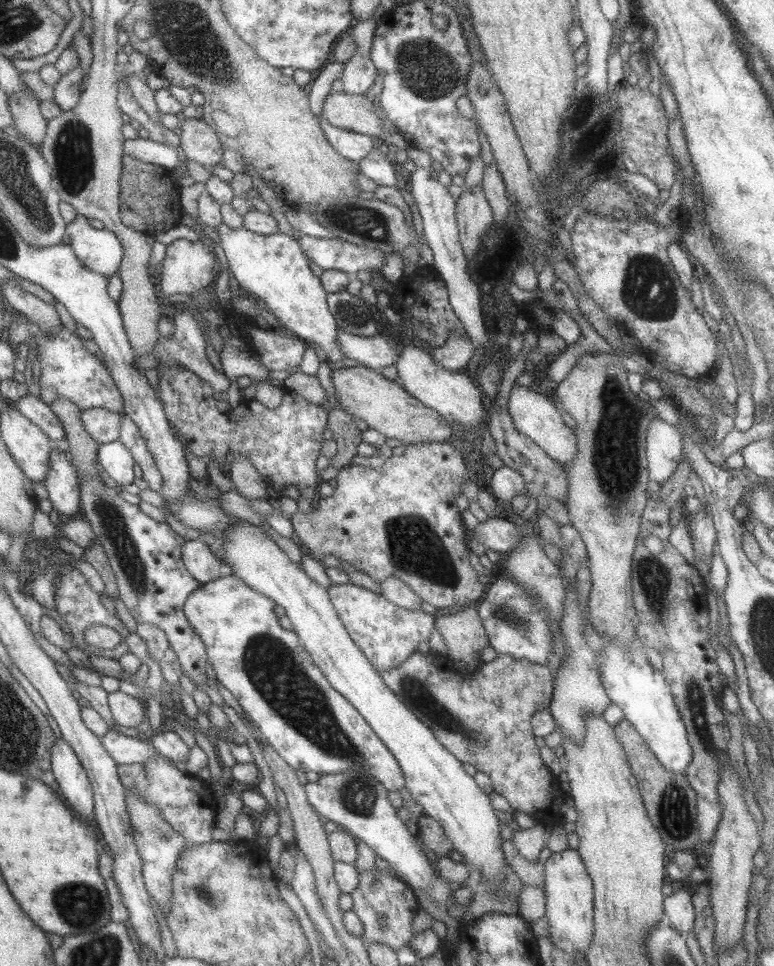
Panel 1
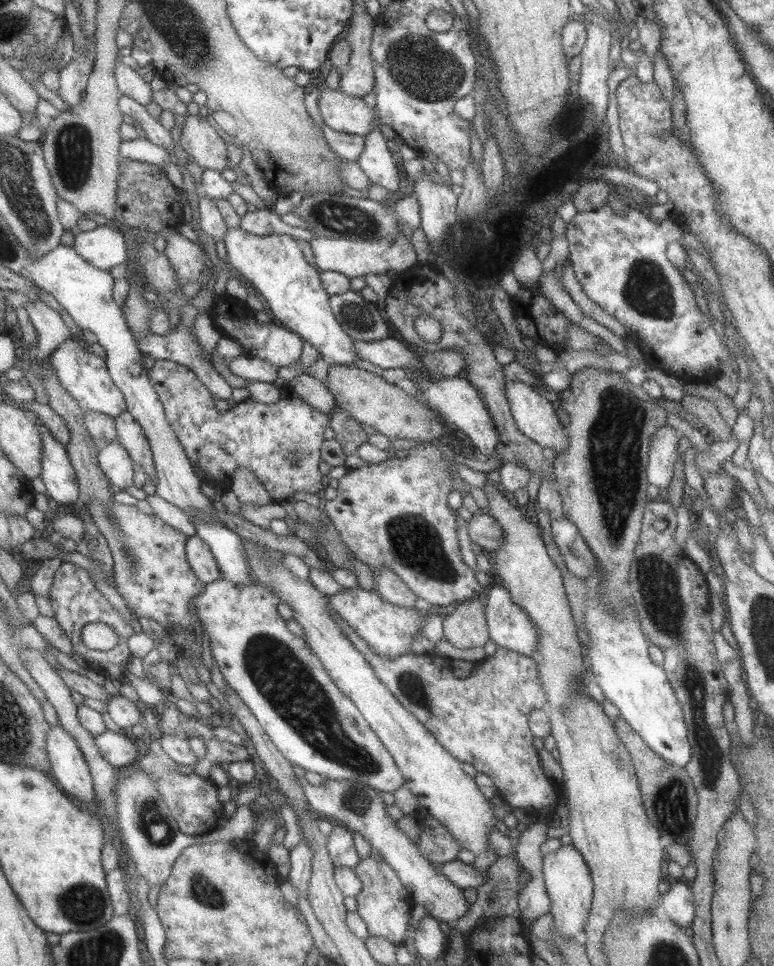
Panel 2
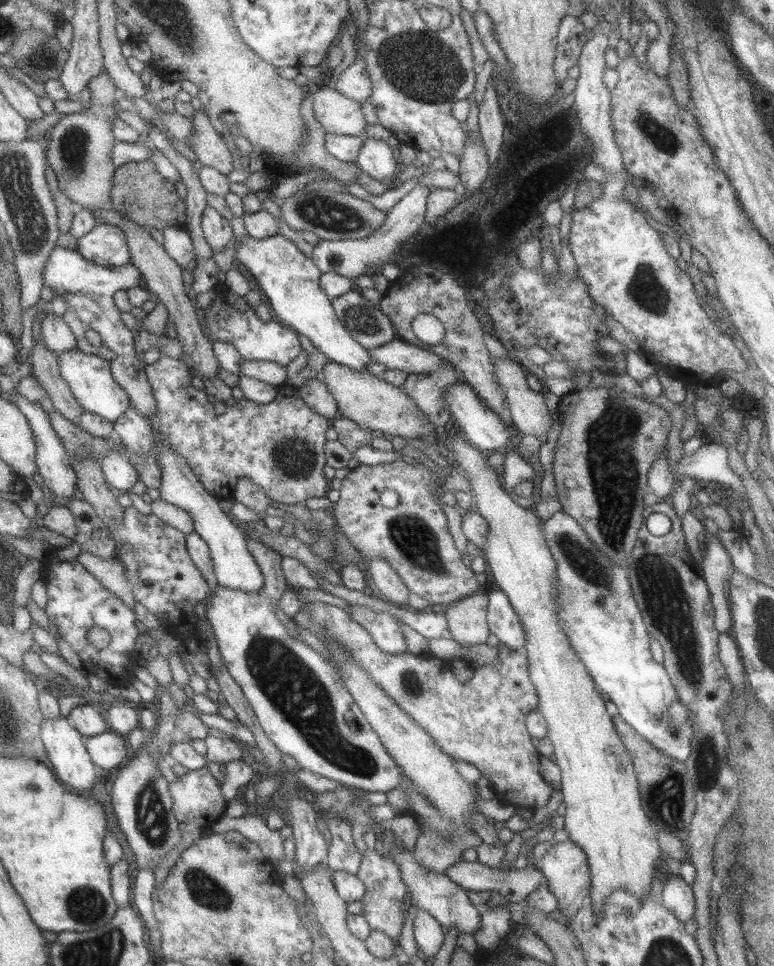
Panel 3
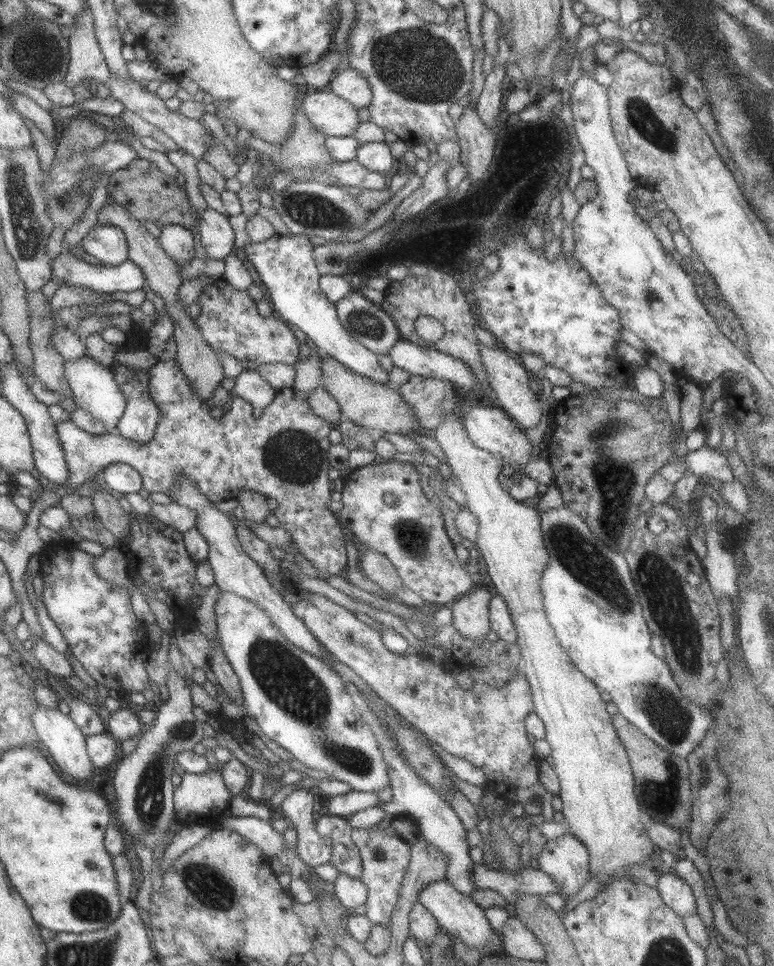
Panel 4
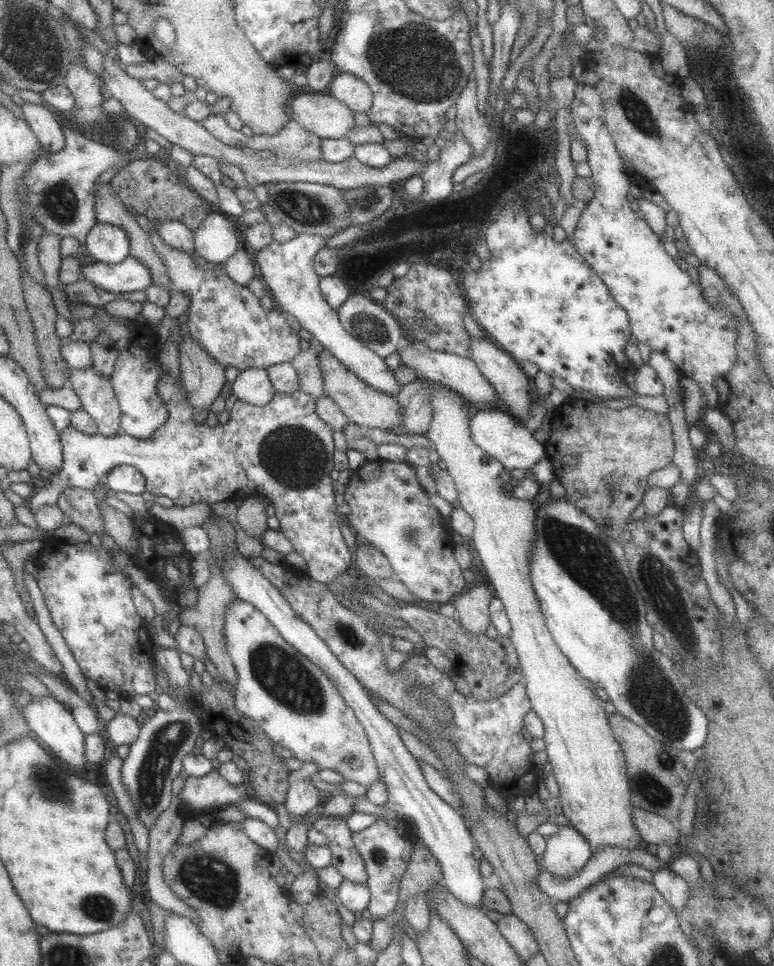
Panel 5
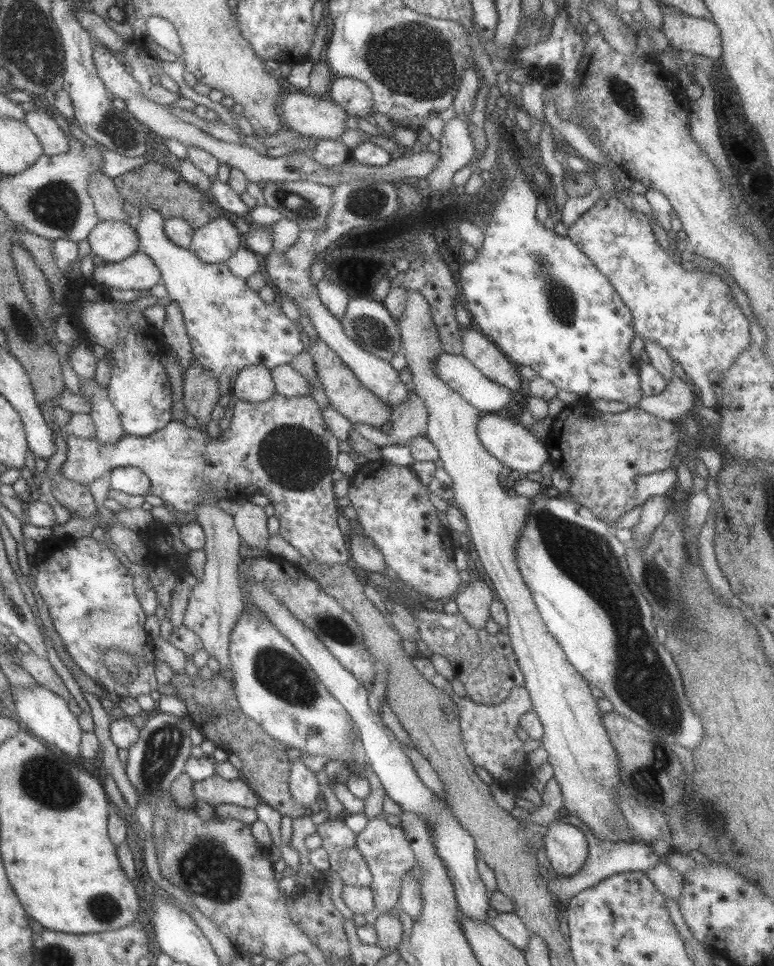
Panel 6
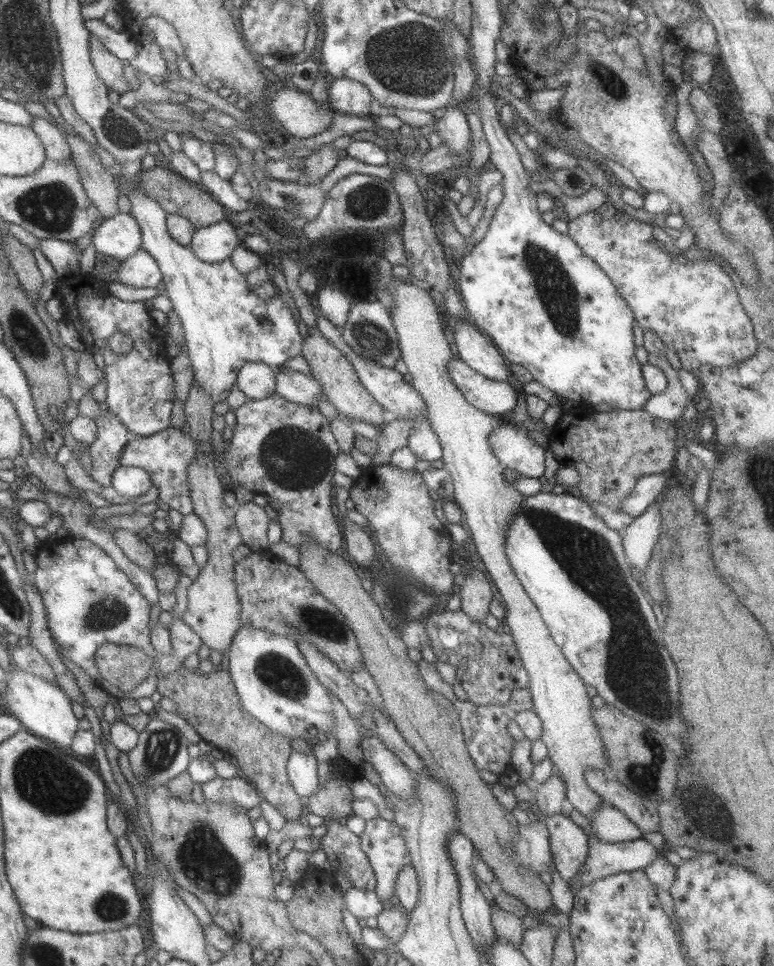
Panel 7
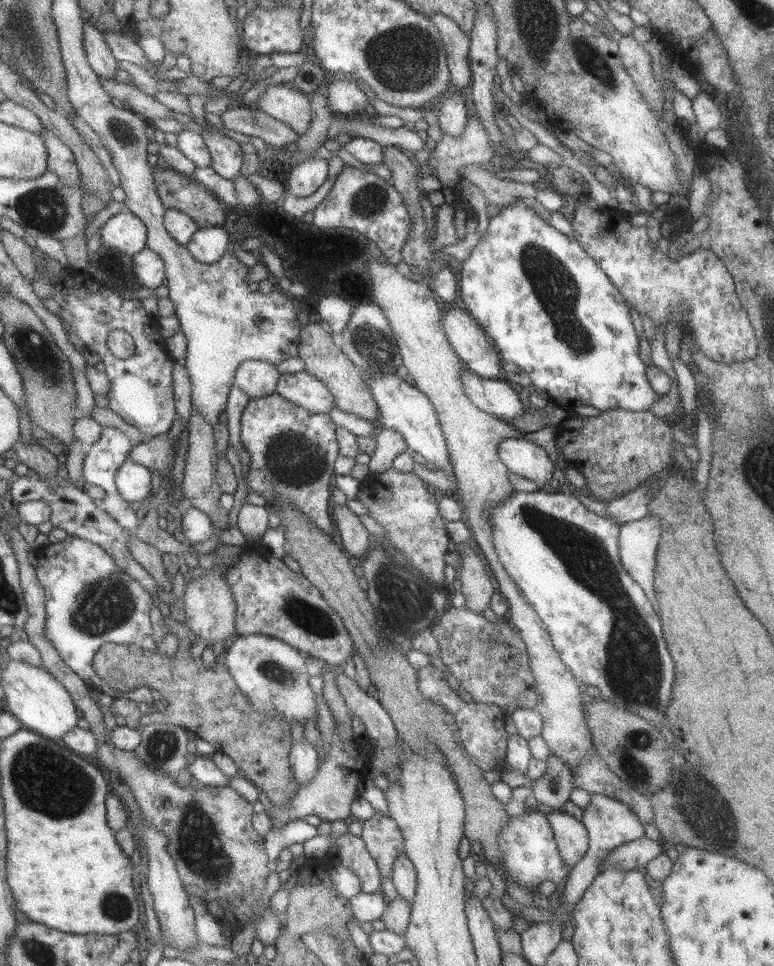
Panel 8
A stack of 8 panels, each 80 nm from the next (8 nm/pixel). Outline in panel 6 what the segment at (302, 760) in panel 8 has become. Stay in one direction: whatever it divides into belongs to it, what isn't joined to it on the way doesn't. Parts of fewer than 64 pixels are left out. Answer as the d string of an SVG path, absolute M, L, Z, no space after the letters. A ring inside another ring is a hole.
M299 758L290 763L288 788L293 800L306 810L316 804L320 797L319 784L315 774L309 771Z

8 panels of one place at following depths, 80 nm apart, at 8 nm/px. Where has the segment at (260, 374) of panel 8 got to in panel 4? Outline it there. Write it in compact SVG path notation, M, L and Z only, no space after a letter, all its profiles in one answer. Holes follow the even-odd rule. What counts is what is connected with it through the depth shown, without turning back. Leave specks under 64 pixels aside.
M243 369L234 379L233 391L256 411L265 408L277 391L254 369Z

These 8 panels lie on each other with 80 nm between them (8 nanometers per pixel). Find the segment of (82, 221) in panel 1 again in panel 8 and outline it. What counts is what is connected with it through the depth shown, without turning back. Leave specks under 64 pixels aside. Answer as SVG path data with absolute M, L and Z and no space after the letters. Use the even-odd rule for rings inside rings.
M124 209L103 223L99 236L102 246L134 255L145 247L146 228L133 213Z

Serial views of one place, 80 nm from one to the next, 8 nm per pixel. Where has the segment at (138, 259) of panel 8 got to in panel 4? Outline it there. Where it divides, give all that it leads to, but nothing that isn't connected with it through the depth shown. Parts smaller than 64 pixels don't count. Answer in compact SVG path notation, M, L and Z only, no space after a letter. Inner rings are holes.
M62 249L52 261L50 262L50 278L59 280L60 284L65 286L84 286L97 293L114 293L114 292L129 292L131 290L137 290L145 287L145 280L140 268L135 266L130 260L125 260L117 266L101 265L98 262L91 261L85 257L77 258L77 256L69 253L68 250Z

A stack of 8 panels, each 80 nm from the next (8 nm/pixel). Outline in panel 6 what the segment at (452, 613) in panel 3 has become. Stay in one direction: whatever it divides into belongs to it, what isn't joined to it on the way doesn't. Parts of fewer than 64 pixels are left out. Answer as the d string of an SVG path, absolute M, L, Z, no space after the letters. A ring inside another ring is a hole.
M481 579L462 584L453 597L458 613L471 628L477 630L485 628L485 622L490 617L488 606L492 600L493 590Z

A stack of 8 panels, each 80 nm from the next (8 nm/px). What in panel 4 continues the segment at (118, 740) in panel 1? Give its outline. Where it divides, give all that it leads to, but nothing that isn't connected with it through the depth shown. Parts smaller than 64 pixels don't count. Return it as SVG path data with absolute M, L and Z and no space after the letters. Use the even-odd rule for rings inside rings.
M107 731L86 736L86 753L95 770L109 770L122 757L120 742Z

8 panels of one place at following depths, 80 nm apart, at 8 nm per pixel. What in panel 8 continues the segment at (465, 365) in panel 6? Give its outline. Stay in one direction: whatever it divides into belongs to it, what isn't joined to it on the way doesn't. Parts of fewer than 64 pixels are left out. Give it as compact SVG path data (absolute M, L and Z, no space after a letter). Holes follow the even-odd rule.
M468 369L460 372L460 383L465 396L487 414L510 424L510 421L523 412L523 405L504 378L491 379L477 376Z

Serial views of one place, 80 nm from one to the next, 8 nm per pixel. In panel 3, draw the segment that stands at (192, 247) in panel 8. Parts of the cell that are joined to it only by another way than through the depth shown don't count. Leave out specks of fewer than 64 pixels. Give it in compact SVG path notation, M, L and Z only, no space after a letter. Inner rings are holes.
M205 205L200 216L200 227L207 244L213 253L219 252L223 246L230 246L234 237L231 233L231 224L209 205Z

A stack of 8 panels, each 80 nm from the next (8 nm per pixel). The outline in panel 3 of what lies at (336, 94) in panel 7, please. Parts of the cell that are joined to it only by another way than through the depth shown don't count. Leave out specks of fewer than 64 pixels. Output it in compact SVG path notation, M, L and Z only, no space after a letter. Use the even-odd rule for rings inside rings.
M356 56L354 62L349 64L334 82L335 92L341 96L355 100L360 105L372 96L372 84L365 72L361 56Z

